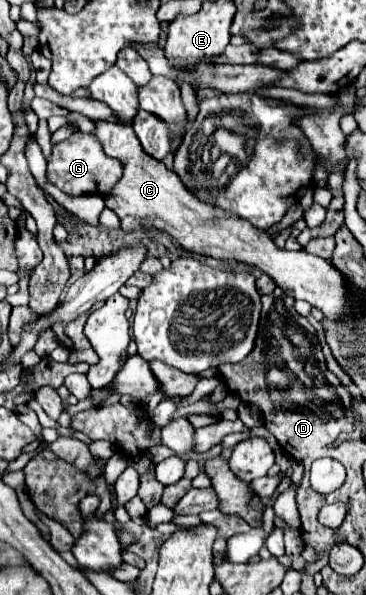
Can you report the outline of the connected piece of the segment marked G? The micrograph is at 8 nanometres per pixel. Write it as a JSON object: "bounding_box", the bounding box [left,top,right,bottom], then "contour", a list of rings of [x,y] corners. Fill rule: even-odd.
{"bounding_box":[47,133,121,195],"contour":[[[73,133],[69,139],[61,141],[53,147],[51,161],[47,165],[49,181],[53,181],[61,191],[69,195],[83,195],[83,193],[97,193],[107,195],[109,189],[121,179],[121,163],[107,157],[101,149],[101,143],[89,133]]]}

